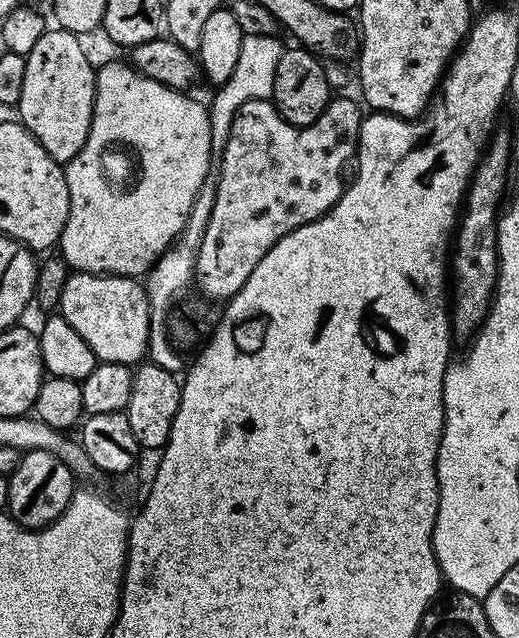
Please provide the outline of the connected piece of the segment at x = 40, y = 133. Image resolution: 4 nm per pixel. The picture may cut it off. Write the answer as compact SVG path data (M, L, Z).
M59 27L49 28L34 43L34 51L24 58L26 75L22 82L22 99L18 120L56 161L67 163L82 151L96 98L96 69L89 55L81 50L77 34Z

